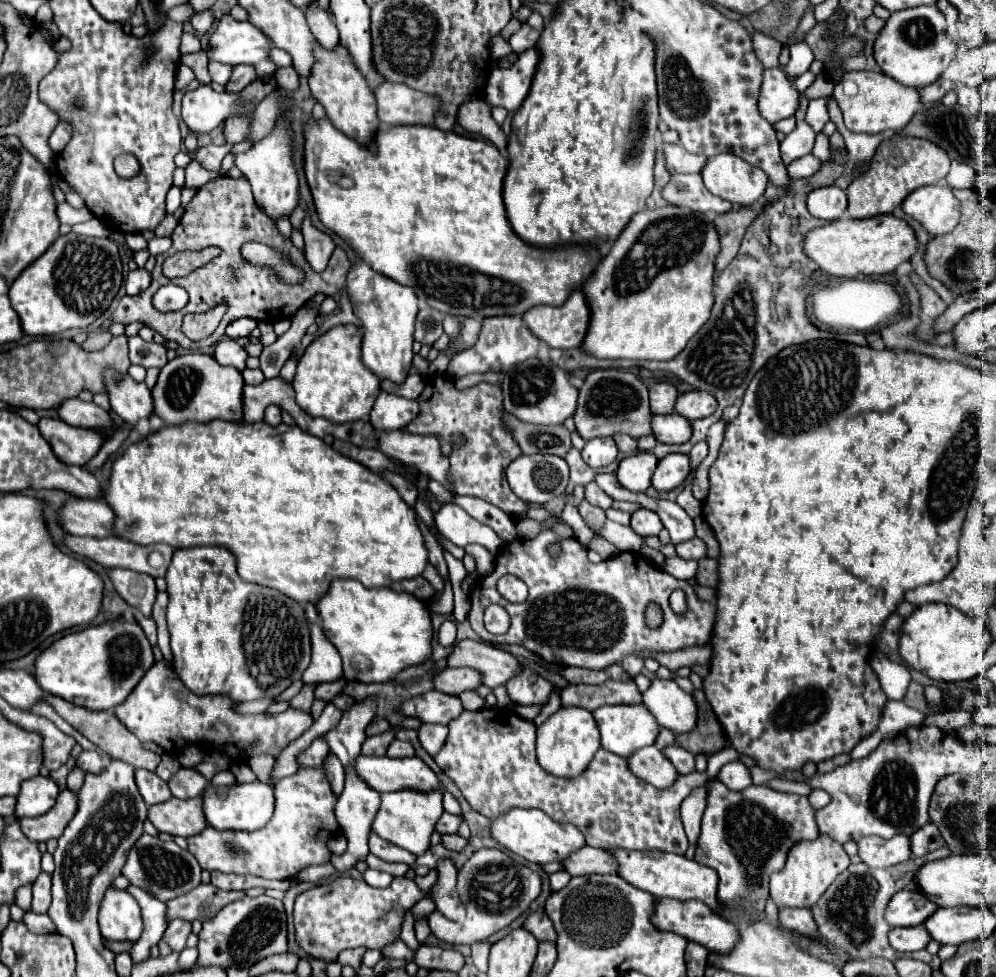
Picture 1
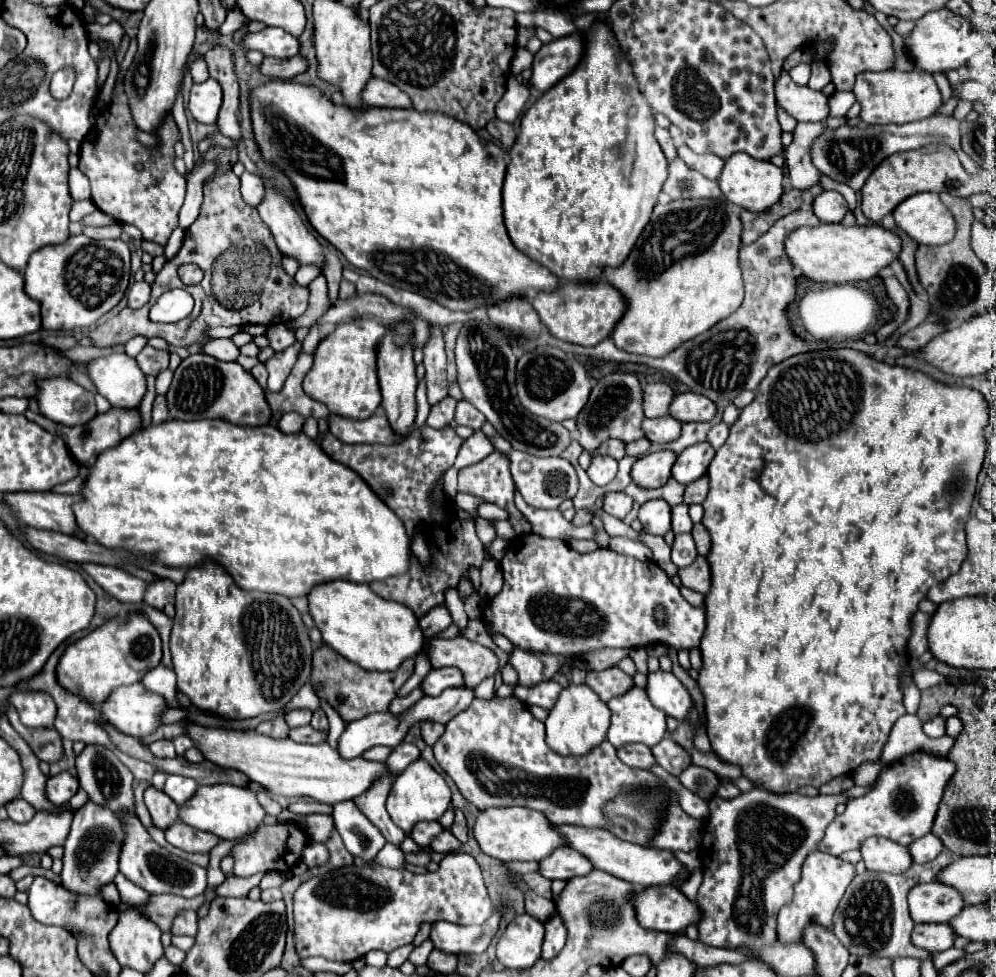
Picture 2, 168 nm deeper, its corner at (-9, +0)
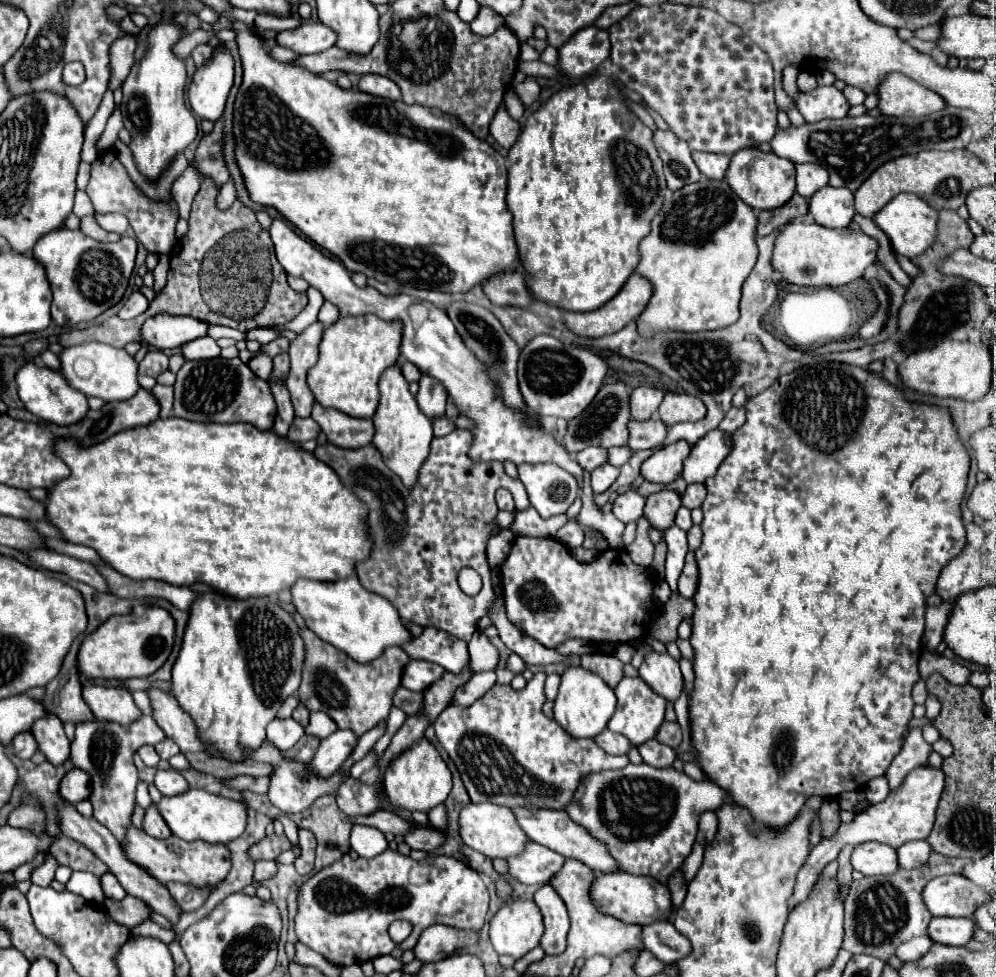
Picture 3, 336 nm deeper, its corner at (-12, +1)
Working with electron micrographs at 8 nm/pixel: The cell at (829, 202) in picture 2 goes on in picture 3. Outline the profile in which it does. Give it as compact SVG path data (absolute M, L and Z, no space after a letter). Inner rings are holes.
M832 185L816 191L808 199L810 213L814 221L822 227L842 229L848 227L854 219L854 197L846 189L836 189Z

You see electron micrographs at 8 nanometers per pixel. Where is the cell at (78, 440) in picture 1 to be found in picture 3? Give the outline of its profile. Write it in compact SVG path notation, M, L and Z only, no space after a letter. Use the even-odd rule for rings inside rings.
M140 389L132 399L126 399L126 401L120 401L120 403L104 403L102 409L88 411L88 415L72 427L60 429L60 427L54 425L52 429L54 429L54 435L70 435L70 437L80 439L82 445L94 445L94 443L100 443L100 441L108 439L110 435L114 435L122 429L132 429L132 427L138 427L138 425L150 425L158 417L160 417L160 405L158 405L156 397L150 391Z

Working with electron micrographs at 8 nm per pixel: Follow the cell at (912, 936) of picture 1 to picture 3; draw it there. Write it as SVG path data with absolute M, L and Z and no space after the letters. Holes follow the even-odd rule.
M934 917L928 927L928 935L932 941L942 945L966 945L976 931L974 919L940 919Z

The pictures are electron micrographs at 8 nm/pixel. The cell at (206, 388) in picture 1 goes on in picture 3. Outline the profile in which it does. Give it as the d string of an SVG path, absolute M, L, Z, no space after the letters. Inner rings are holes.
M202 359L186 361L178 371L174 385L176 417L202 423L250 423L260 431L270 431L276 415L276 403L268 381L258 379L240 359Z

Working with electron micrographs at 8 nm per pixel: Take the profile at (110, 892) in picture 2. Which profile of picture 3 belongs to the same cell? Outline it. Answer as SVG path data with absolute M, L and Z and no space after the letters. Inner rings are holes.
M74 871L70 881L66 883L66 889L72 893L78 893L80 897L86 897L90 903L102 903L106 897L102 895L100 889L100 881L96 875L92 873L84 873L84 871Z

